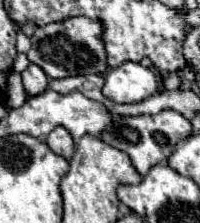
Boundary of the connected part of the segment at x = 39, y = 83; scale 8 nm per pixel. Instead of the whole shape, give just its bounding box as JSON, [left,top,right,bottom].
[22,64,48,96]

